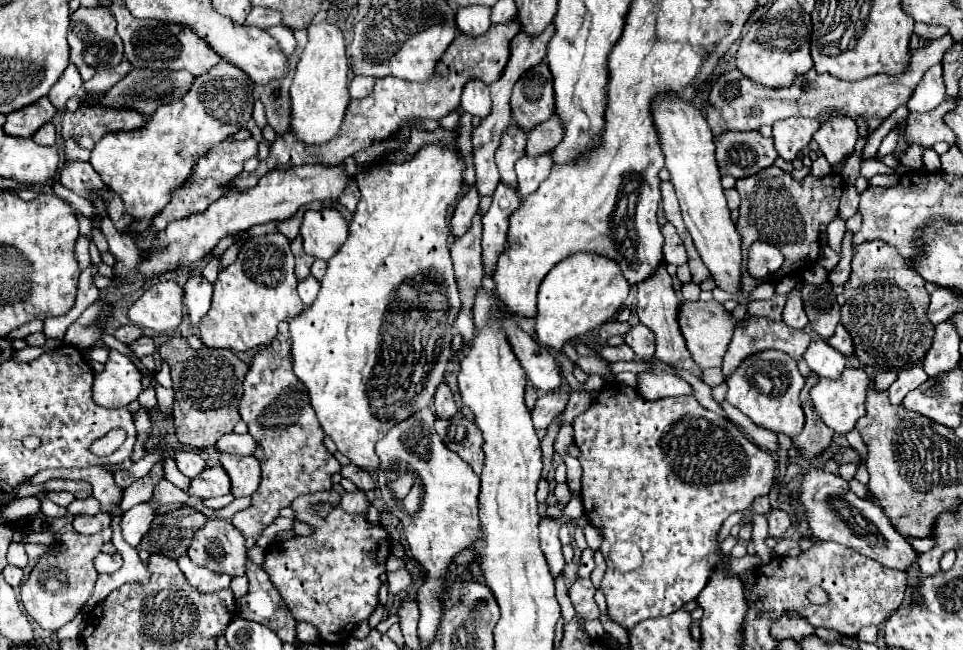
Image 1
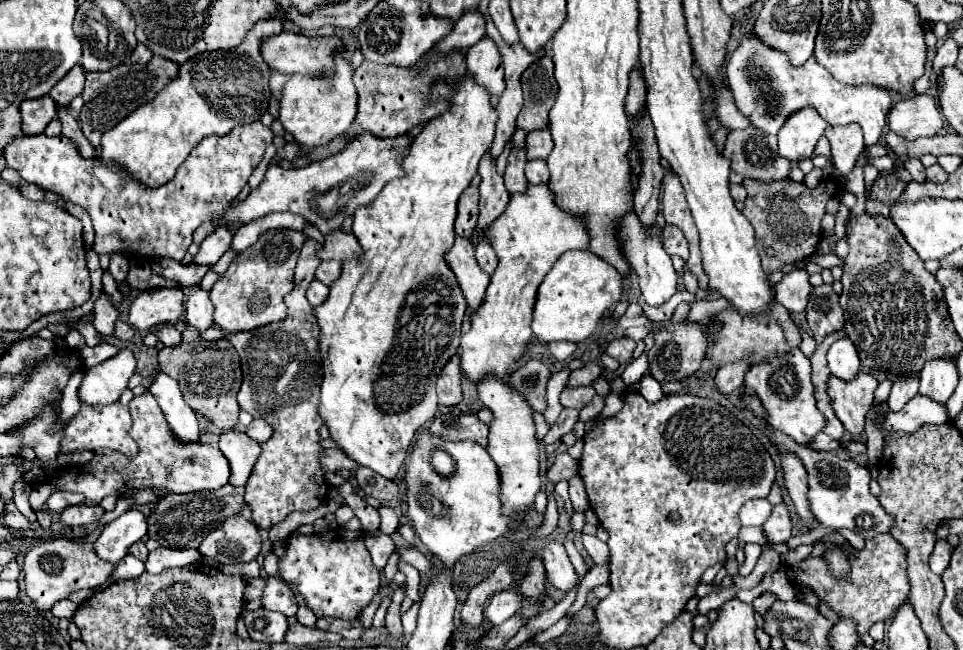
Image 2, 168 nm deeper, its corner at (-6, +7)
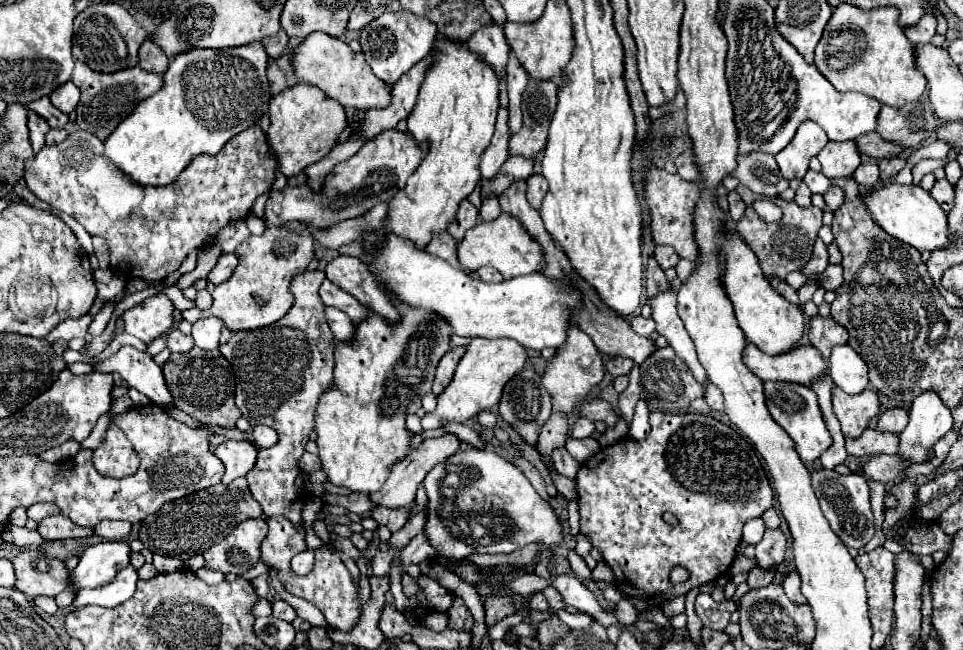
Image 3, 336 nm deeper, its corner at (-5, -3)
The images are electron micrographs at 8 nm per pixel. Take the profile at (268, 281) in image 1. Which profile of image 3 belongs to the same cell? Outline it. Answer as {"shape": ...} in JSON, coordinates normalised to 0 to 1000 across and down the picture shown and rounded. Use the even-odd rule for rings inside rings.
{"shape":[[[317,342],[279,348],[271,363],[259,363],[244,385],[248,409],[238,431],[223,443],[221,471],[211,483],[229,489],[240,511],[263,508],[292,492],[304,471],[302,428],[319,412],[325,388],[327,366]]]}

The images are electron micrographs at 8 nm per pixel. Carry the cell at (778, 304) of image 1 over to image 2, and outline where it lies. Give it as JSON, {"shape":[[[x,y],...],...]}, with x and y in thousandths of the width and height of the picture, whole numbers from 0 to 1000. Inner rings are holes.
{"shape":[[[831,502],[831,538],[837,545],[837,548],[841,548],[843,545],[843,538],[847,535],[847,526],[845,526],[845,520],[841,517],[841,514],[837,514],[837,508]]]}

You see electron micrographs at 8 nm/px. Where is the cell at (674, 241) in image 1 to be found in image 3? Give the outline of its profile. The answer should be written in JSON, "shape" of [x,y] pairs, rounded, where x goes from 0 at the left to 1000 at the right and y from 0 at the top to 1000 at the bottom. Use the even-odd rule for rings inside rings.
{"shape":[[[680,378],[678,397],[680,397],[680,400],[682,400],[682,406],[686,409],[686,415],[693,415],[693,412],[701,409],[701,406],[703,406],[703,400],[705,400],[703,388],[701,388],[697,378]]]}

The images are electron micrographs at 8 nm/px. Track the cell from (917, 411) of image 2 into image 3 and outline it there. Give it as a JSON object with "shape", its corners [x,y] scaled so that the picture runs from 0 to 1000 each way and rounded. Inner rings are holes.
{"shape":[[[898,662],[892,674],[877,674],[880,698],[884,702],[909,702],[909,698],[929,698],[934,674],[915,662]]]}

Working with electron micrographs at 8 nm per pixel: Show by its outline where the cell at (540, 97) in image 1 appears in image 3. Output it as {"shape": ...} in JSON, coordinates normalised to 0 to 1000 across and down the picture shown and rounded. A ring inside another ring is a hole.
{"shape":[[[549,123],[543,145],[543,194],[529,215],[529,237],[556,243],[568,222],[568,200],[578,163],[576,126]]]}

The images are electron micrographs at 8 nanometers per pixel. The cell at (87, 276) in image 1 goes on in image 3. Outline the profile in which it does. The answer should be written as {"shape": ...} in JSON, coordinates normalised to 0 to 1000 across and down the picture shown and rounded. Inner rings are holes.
{"shape":[[[259,194],[240,212],[232,231],[223,240],[205,240],[180,283],[173,286],[144,286],[132,268],[128,268],[107,234],[107,218],[99,206],[86,200],[74,203],[59,225],[45,225],[40,237],[28,246],[26,280],[28,289],[55,320],[76,332],[92,360],[107,363],[113,375],[115,415],[134,422],[134,428],[169,431],[173,422],[182,418],[198,385],[207,385],[211,375],[221,375],[232,348],[254,335],[265,305],[277,295],[286,277],[286,246],[277,237],[279,225],[275,206],[269,194]]]}

